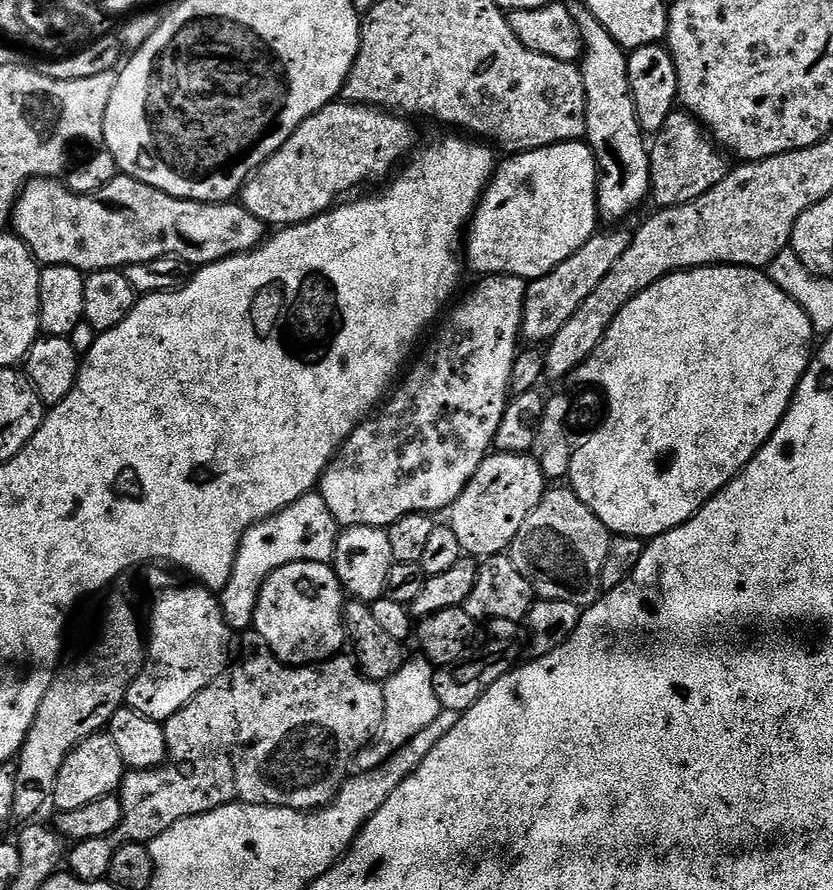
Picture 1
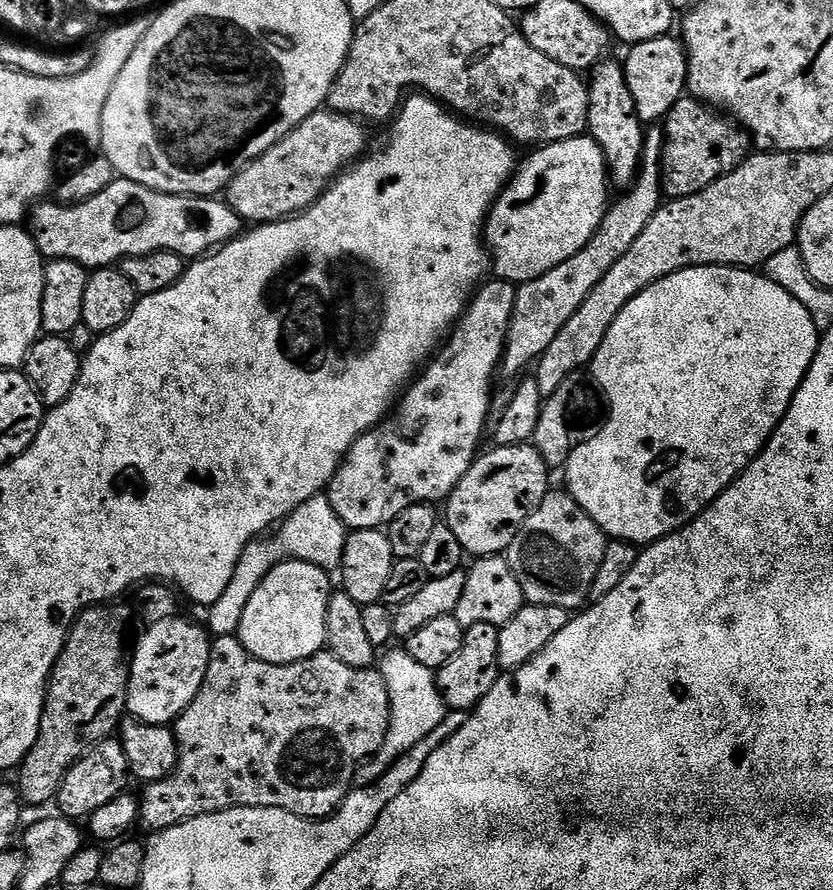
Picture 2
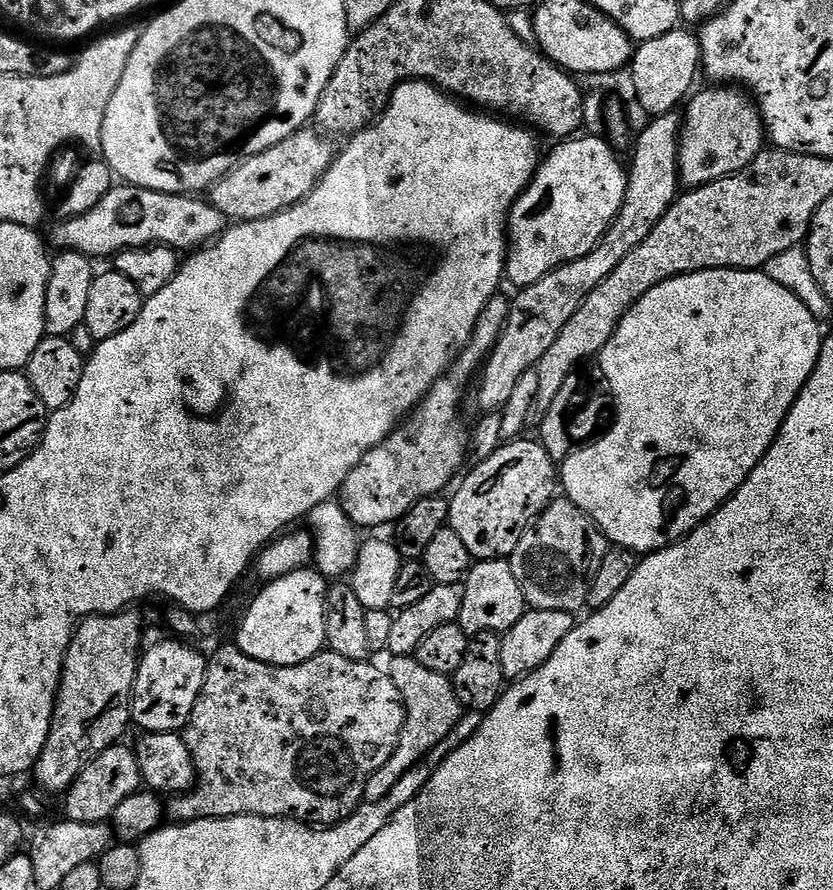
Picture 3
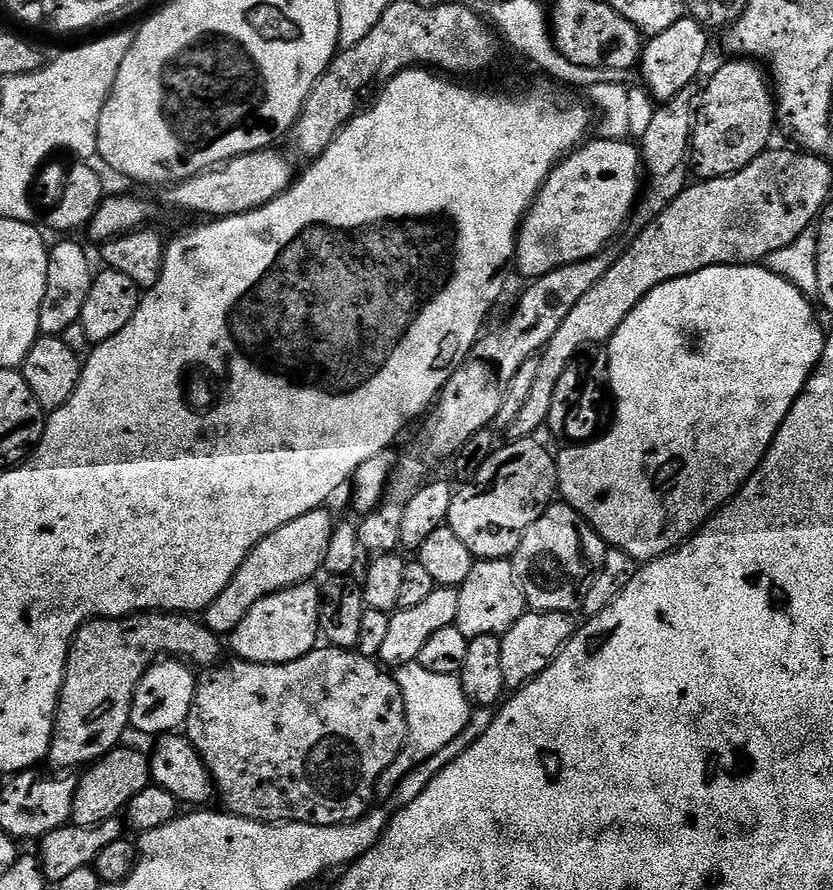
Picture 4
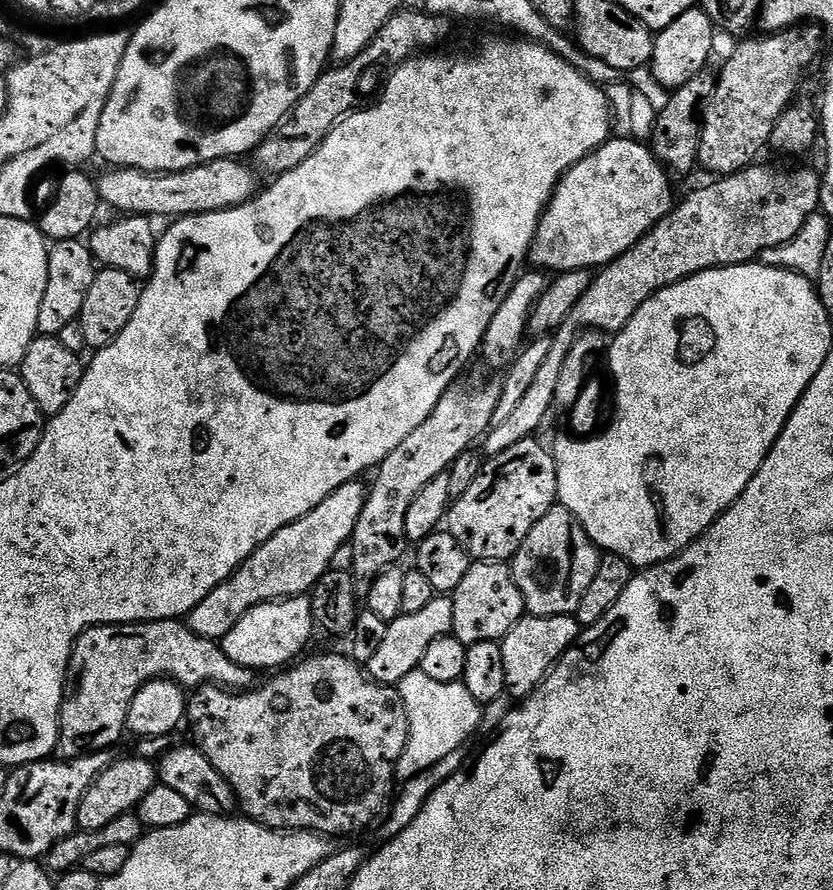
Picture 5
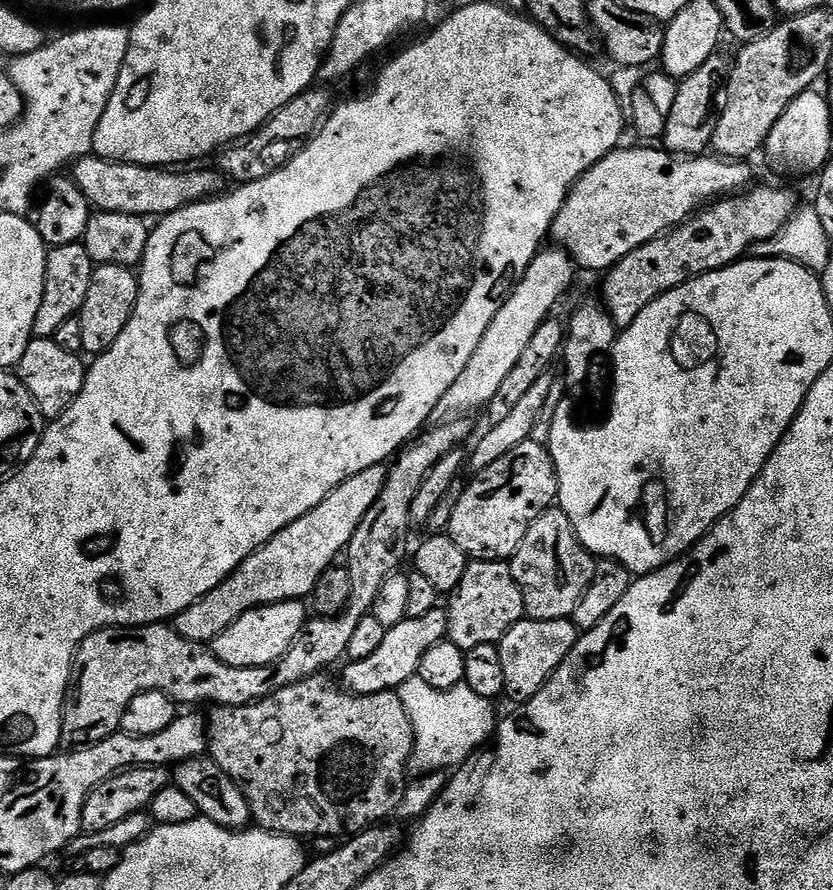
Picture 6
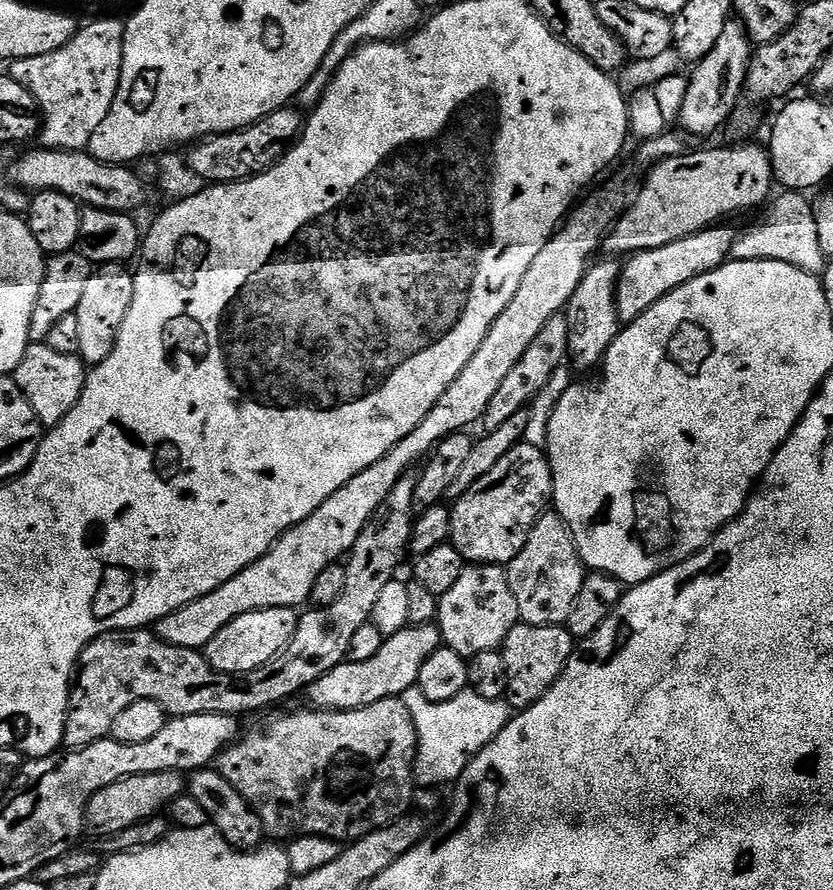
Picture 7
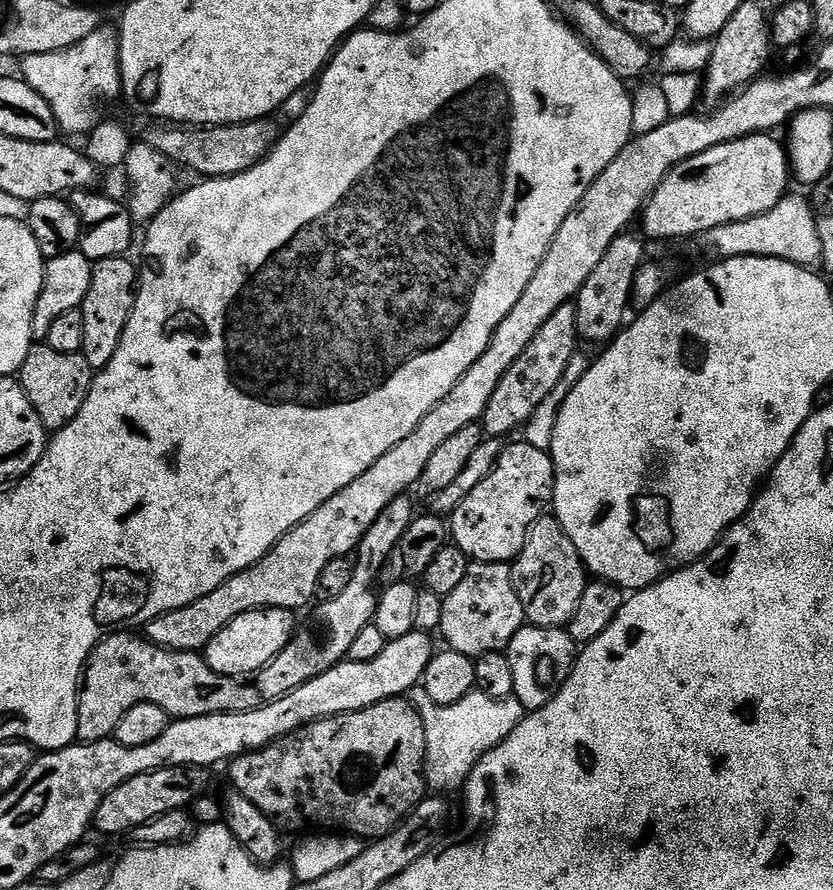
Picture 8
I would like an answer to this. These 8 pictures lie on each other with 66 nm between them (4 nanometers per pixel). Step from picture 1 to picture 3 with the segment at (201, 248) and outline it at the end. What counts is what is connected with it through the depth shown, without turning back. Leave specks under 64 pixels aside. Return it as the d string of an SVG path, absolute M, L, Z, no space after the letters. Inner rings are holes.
M121 183L113 186L94 210L86 210L86 214L78 218L61 219L60 225L52 232L52 240L57 249L80 252L89 258L112 258L124 248L147 248L150 244L196 250L215 241L226 228L223 214L207 199L200 199L204 198L192 194L155 192Z

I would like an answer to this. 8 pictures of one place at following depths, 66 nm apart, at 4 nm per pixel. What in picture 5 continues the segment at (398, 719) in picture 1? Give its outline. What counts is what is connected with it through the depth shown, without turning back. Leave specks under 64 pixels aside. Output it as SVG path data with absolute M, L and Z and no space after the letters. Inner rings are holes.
M419 670L406 674L398 691L408 715L408 741L396 763L396 780L403 782L422 774L422 770L440 766L447 756L454 755L479 730L482 706L463 682L437 682Z

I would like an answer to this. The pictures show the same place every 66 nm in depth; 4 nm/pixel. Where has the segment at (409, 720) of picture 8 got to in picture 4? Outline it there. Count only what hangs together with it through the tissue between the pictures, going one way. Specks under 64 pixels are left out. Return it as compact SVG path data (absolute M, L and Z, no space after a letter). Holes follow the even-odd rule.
M317 646L294 662L259 664L232 658L229 664L224 662L219 666L213 666L203 675L196 682L196 693L194 702L190 706L186 735L188 741L196 748L198 755L204 759L208 773L212 775L212 783L218 793L218 800L225 804L221 805L231 815L258 820L261 824L312 824L316 828L329 828L339 824L352 824L370 811L376 796L376 783L382 778L386 766L390 766L390 762L398 758L408 737L406 706L402 698L402 690L391 671L381 667L373 657L364 656L353 649Z

